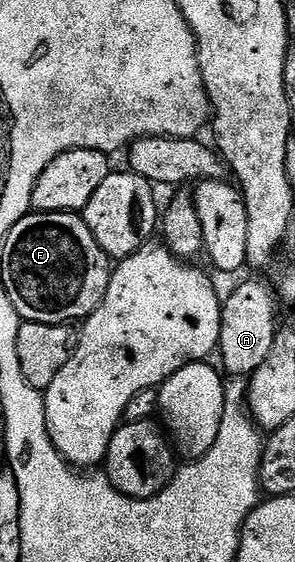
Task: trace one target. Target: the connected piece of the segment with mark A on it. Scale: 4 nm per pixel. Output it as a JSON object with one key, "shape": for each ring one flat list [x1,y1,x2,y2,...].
{"shape":[[247,281,237,286,228,297,226,294,222,302,221,335,217,350,217,357,223,360,221,369,224,374,235,379,247,379,257,371,257,367,261,367,261,363,265,363,277,332,275,301,277,297,272,286,270,289,263,281]]}

